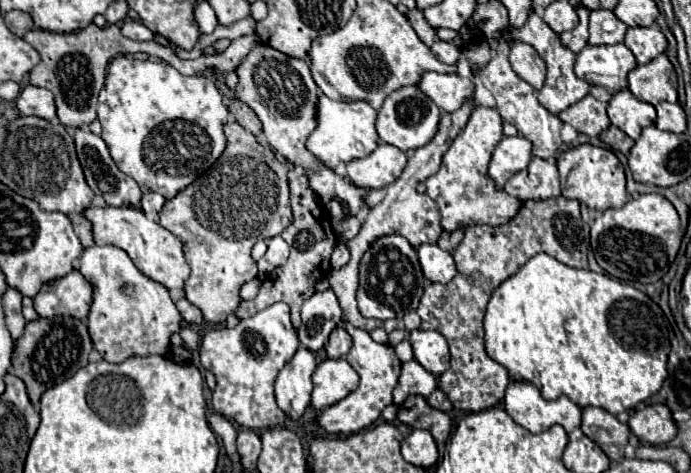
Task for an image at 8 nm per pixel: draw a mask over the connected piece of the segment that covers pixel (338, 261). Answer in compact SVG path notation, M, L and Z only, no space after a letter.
M337 244L333 256L331 256L331 266L333 268L341 268L349 262L349 250L343 246L343 244Z

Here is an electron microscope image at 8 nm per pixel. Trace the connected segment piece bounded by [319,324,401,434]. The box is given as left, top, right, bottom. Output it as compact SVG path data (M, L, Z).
M347 324L347 332L353 338L353 346L349 354L345 356L345 360L359 374L359 386L349 396L345 396L341 402L321 412L319 426L325 428L329 434L353 434L353 432L359 432L371 426L381 416L383 408L393 402L393 390L401 374L401 362L395 356L395 350L391 344L379 344L369 336L369 332L353 328L351 324Z

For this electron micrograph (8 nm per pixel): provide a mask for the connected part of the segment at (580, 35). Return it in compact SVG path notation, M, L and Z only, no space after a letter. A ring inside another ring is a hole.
M585 6L576 8L579 24L571 31L559 34L560 40L567 48L571 48L575 54L580 52L588 44L588 20L590 11Z

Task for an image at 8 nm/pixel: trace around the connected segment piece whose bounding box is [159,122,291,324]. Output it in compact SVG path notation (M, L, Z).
M237 122L225 124L225 136L227 148L219 156L219 160L175 198L167 200L159 214L159 224L173 232L185 244L185 258L191 266L191 276L185 282L187 300L203 312L205 322L213 324L225 324L225 318L233 314L237 304L241 302L239 288L257 276L257 262L251 258L253 244L257 240L281 234L291 224L287 164L279 162L273 150L263 148L255 140L255 136Z

